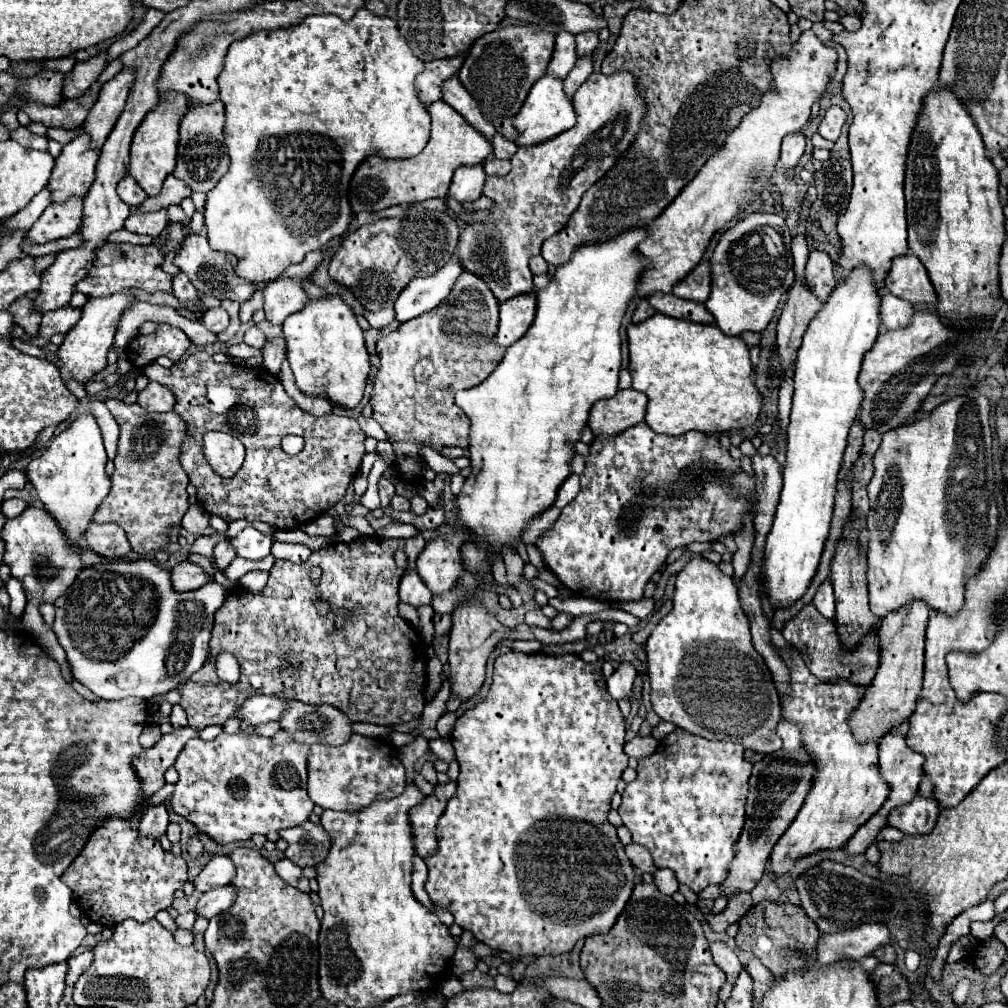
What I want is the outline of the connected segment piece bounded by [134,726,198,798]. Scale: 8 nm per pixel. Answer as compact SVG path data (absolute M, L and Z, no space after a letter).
M190 726L178 728L178 730L162 736L152 748L144 750L142 756L134 758L134 770L138 772L138 778L142 782L144 798L152 796L156 790L160 790L166 784L164 772L176 762L184 744L196 736L198 736L198 732Z

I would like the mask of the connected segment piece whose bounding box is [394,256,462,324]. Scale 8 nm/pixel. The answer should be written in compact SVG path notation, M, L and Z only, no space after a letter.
M454 256L434 276L414 278L396 300L396 306L394 306L396 320L400 324L404 324L420 314L436 308L442 300L448 298L448 294L460 274L462 274L462 266L460 266L458 258Z

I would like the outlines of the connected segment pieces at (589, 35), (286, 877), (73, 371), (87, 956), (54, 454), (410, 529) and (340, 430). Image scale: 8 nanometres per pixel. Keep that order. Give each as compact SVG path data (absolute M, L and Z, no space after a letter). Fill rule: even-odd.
M584 32L576 36L576 52L578 56L590 56L598 46L598 32Z
M282 858L280 862L276 862L276 872L278 872L278 876L280 876L286 884L290 884L290 886L302 890L302 892L310 892L308 878L302 876L302 868L296 866L294 862Z
M118 292L108 298L88 298L88 302L82 308L82 318L66 334L62 346L56 352L58 370L62 372L64 382L76 380L82 386L86 386L98 372L102 372L106 368L106 354L108 354L108 348L112 346L112 338L116 334L116 326L120 322L120 316L134 302L136 300L126 296L124 292Z
M88 950L88 952L84 952L84 954L78 954L78 956L72 956L70 960L68 960L68 964L70 964L70 972L68 972L68 976L66 976L66 984L74 984L76 982L76 978L88 968L88 964L92 962L92 952Z
M80 414L70 428L66 428L50 442L50 448L42 456L30 462L26 472L40 502L56 520L56 524L60 524L60 528L66 532L66 538L72 546L78 546L80 538L94 520L94 512L110 492L110 478L104 470L106 460L102 434L94 416Z
M393 523L377 530L376 535L380 538L410 538L418 532L418 529L411 524Z
M194 352L186 360L176 362L172 368L162 368L160 364L148 364L144 368L144 374L148 380L154 380L166 388L170 388L176 396L174 412L184 420L188 426L188 436L182 444L180 452L180 464L186 470L190 482L198 490L198 504L214 514L224 518L226 522L234 520L262 520L272 524L278 530L294 530L300 528L302 524L318 518L324 514L328 508L332 508L338 500L344 498L346 488L352 480L352 476L358 472L362 456L364 456L364 432L360 430L358 422L354 418L344 418L336 414L328 416L312 416L308 412L302 412L294 400L284 392L278 376L266 372L266 368L248 368L242 364L216 364L206 352ZM216 430L216 432L226 432L234 438L240 438L240 442L246 446L246 460L242 468L232 476L232 478L220 478L208 464L202 452L202 438L206 432ZM286 434L296 434L304 438L304 448L296 456L288 456L280 440Z

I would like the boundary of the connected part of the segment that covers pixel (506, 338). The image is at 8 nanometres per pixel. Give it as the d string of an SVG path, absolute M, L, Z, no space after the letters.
M528 292L528 296L514 296L500 304L496 344L510 346L526 334L526 328L534 322L534 304L534 292Z

